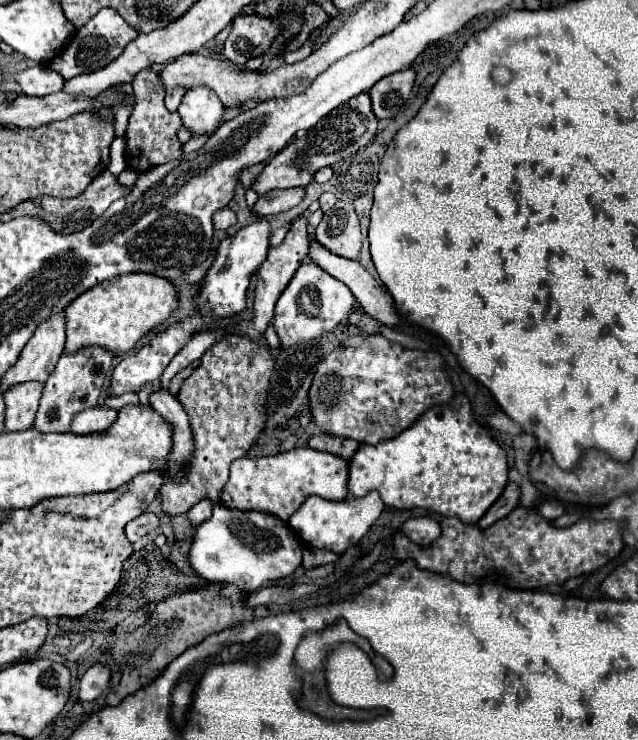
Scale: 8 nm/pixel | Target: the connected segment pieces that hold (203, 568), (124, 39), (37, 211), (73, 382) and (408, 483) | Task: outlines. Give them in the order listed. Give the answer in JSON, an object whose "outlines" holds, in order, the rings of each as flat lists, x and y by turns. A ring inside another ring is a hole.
{"outlines":[[[215,505,211,519,195,531,189,563,197,575,207,581,229,583,245,593,255,593,265,583,295,573,303,563,303,549,299,547,297,535,285,521,259,511,239,511],[273,535,277,535,275,541]],[[105,7,95,17,91,17,83,27,77,29,77,37,73,37,73,41,69,41,69,45,53,59,53,69,59,71,65,79,77,77,81,73,93,73,115,61,127,47,127,43,133,41,137,35,139,35,137,29,127,25,127,21,115,9]],[[103,171,99,177,93,179,93,183,85,189,85,193,81,193,79,197,73,197,73,199,59,199,59,197,39,197,37,199,37,205,33,209,33,215,39,215,39,217,45,217,45,221,49,221,53,225,53,229,61,229,63,233,73,233,77,229,83,229,85,225,93,223,99,215,105,213,105,209,125,197,133,187,127,187,127,185,121,185,119,179,109,173,109,171]],[[89,347,77,353,65,353,53,373,47,377,45,387,43,387,43,395,41,395,41,405,33,423,33,429,41,431,41,433,65,433,69,431,69,425,73,421,73,417,85,409,97,407,97,399,103,391,103,383,111,371,111,353,101,349,101,347]],[[455,395,449,409,441,409,439,405,435,409,429,409,429,413,423,413,409,429,405,429,405,433,401,433,401,437,383,441,381,445,363,443,349,461,349,493,355,497,363,497,375,489,381,493,383,503,389,507,423,507,443,517,459,517,463,523,477,523,503,493,507,471,509,469,505,451,489,437,489,433,481,425,477,425,471,413,469,399,465,395]]]}

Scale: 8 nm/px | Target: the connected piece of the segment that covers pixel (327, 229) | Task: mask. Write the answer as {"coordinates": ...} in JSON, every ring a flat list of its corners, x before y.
{"coordinates":[[337,201,335,207,323,215,323,221,315,229,315,239,335,255,341,255,347,259,357,259,359,251,361,251,361,225,359,225,355,207,347,201]]}

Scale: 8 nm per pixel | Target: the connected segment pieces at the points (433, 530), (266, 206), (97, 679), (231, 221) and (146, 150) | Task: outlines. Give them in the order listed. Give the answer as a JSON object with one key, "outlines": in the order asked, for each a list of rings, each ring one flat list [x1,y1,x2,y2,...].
{"outlines":[[[431,517,409,519,397,531,401,531,403,535,407,535,417,545,431,545,441,535,439,523,435,519,431,519]],[[293,187,293,189,283,189,283,191,277,189,273,193,267,193,265,197,259,197,251,211,261,217,279,215,279,213,285,213,285,211,293,209,295,205,299,205,303,201,303,197,305,197,303,187]],[[93,663,79,681,79,701,95,701,101,693,107,691,113,671,107,663]],[[229,207,221,209,221,213,217,213,217,217,213,217,215,229,221,229,221,231,227,231,227,229,233,227,235,223,237,223,237,215,235,215,235,211,231,211]],[[143,69,131,79,131,85,133,85,135,106,129,117,129,127,127,127,127,135,125,135,129,167,133,167,137,171,147,171,155,165,181,157,181,143,177,141,177,131,181,127,181,119,177,117,177,113,169,113,165,109,165,90,159,83,159,74,153,73,151,69]]]}

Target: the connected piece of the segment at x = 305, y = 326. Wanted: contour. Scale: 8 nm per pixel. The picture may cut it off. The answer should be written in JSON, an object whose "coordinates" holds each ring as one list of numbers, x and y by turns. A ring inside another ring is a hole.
{"coordinates":[[303,263,275,305,273,329,279,335,283,347,313,341,333,331,341,321,349,319,355,303,357,299,353,297,353,293,347,289,345,283,331,277,315,263]]}

